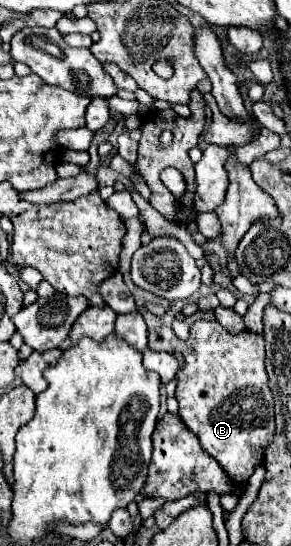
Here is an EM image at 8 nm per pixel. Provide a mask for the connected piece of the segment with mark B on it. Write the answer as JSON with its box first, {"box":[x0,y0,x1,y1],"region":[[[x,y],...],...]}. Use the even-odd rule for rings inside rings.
{"box":[149,320,275,486],"region":[[[197,320],[187,340],[179,340],[169,326],[159,326],[149,332],[149,348],[156,352],[181,352],[185,364],[177,372],[177,392],[175,398],[179,402],[179,416],[183,424],[197,434],[201,446],[209,456],[213,456],[219,466],[225,470],[229,480],[235,486],[247,484],[249,476],[255,472],[255,468],[263,462],[265,448],[273,442],[275,434],[275,420],[273,420],[273,396],[265,380],[265,340],[263,334],[243,330],[239,334],[227,332],[217,320]]]}

